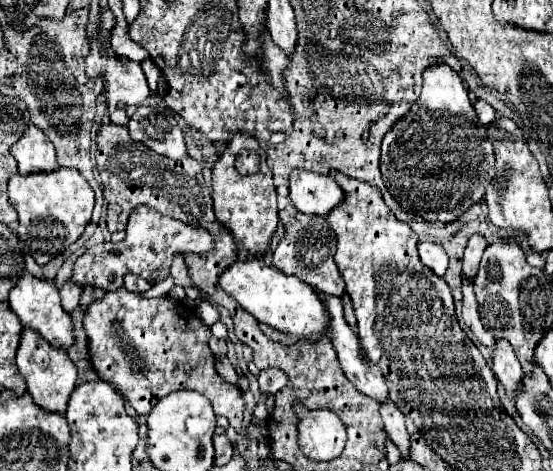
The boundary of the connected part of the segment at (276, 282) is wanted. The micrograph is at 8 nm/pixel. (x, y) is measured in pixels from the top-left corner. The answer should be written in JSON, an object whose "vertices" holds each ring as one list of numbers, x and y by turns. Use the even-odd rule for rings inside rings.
{"vertices":[[264,259,236,261,234,265,224,269,224,273,218,277,218,285,228,295,232,295,248,313,252,313,260,323,272,325,282,333,306,339,316,339,328,333,328,313,314,289,304,281,298,281,298,277,290,277,280,269,270,267]]}

